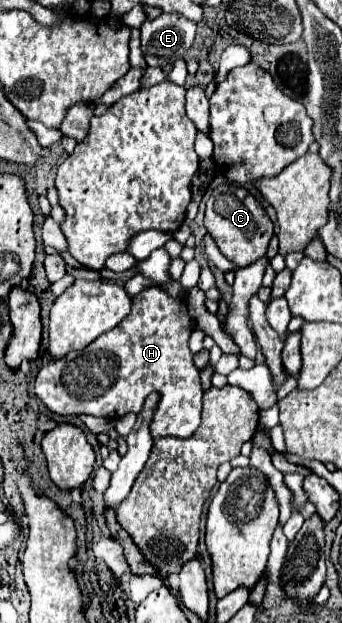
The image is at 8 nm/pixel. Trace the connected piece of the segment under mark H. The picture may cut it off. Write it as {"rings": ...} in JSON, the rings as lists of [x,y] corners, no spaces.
{"rings":[[[157,286],[143,290],[139,296],[131,300],[131,314],[113,330],[105,332],[97,340],[93,340],[83,350],[73,350],[65,358],[45,364],[35,378],[35,394],[37,398],[55,414],[91,414],[107,420],[123,418],[133,412],[139,414],[145,406],[145,400],[151,392],[159,394],[159,402],[153,412],[153,420],[149,424],[149,432],[153,438],[161,436],[177,436],[187,438],[199,428],[201,420],[201,378],[199,370],[193,364],[193,354],[187,346],[189,336],[193,332],[193,322],[187,312],[187,304],[183,298],[171,298]]]}

